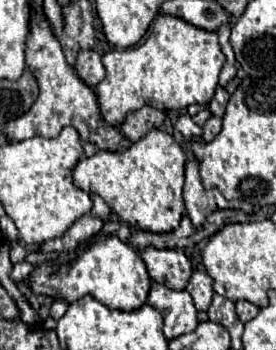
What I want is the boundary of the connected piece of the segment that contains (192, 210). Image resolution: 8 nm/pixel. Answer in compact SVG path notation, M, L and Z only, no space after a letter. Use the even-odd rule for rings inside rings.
M189 160L185 166L185 186L183 186L183 200L187 208L187 216L195 228L199 228L205 218L215 210L243 210L247 214L255 212L255 206L247 204L245 200L225 200L219 190L205 190L199 178L199 164Z

